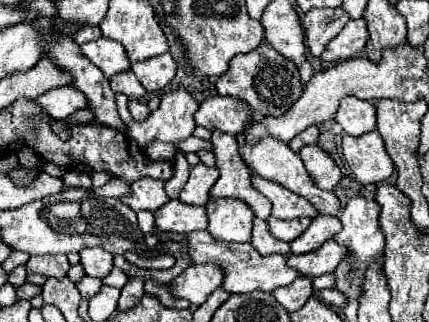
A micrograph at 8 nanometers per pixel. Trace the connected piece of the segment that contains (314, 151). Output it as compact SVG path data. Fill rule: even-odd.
M306 145L300 149L300 157L304 167L318 189L332 191L334 185L340 181L340 169L332 157L328 157L318 145Z

